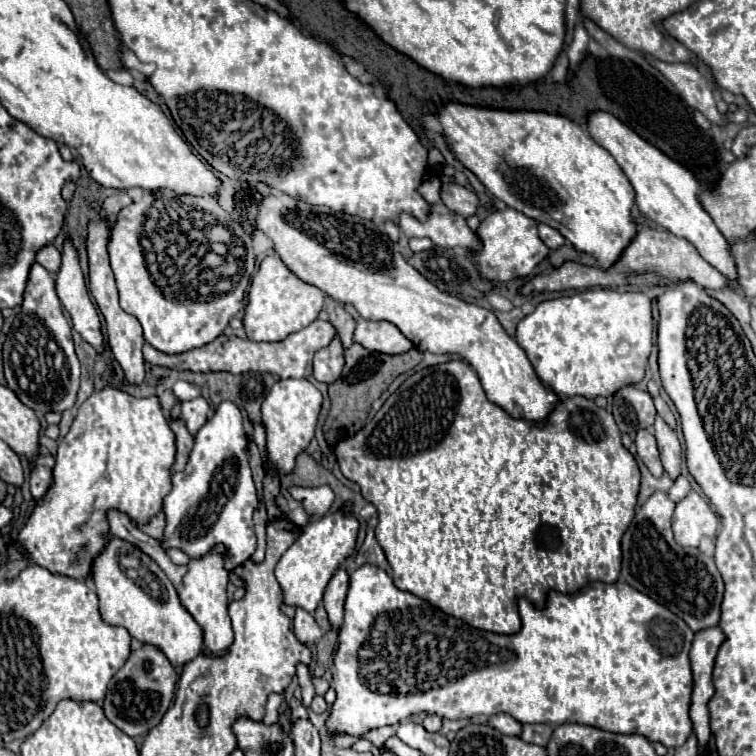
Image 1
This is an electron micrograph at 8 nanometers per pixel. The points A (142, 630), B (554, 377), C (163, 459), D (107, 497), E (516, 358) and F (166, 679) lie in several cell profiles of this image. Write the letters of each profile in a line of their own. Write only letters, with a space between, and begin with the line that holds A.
A
B
C D
E
F

